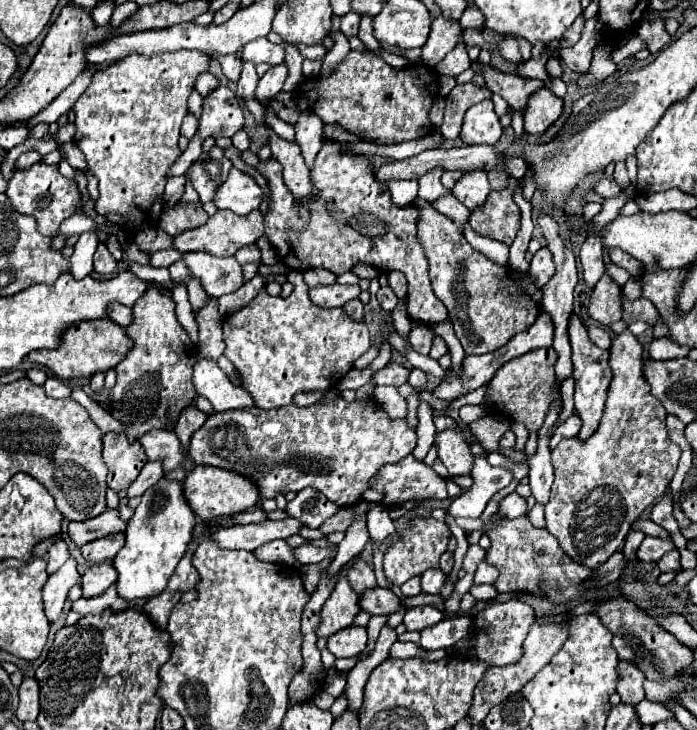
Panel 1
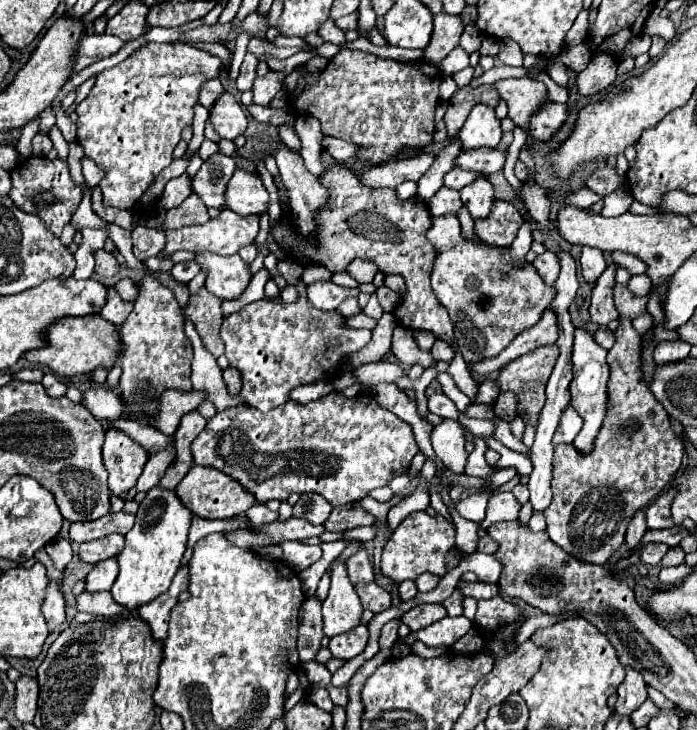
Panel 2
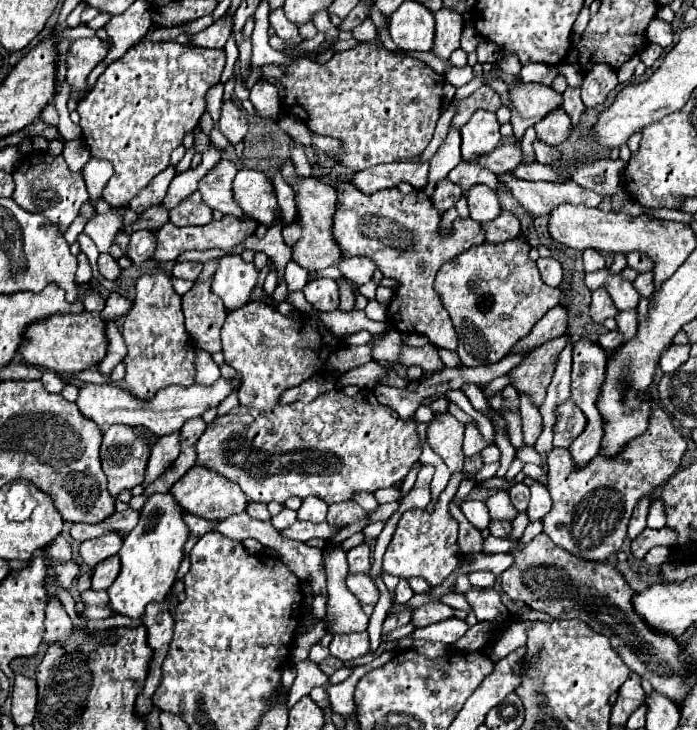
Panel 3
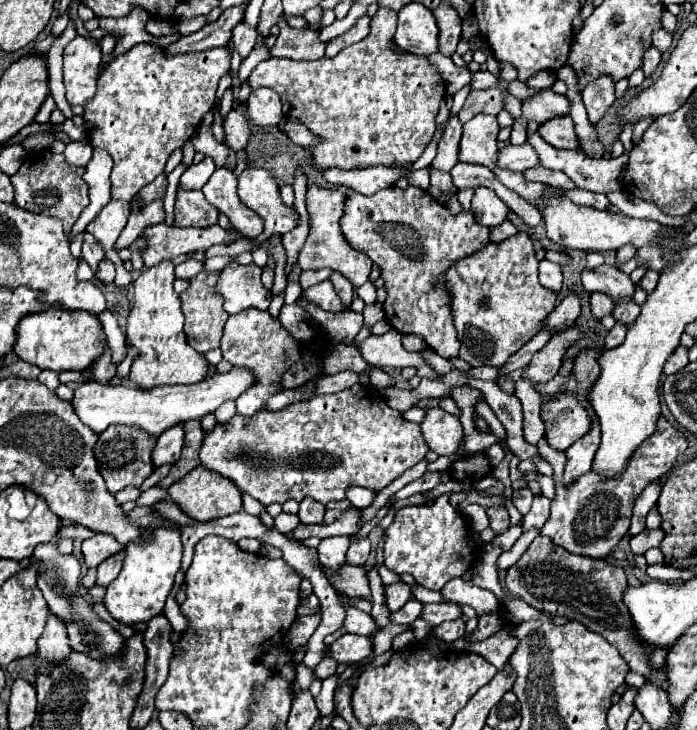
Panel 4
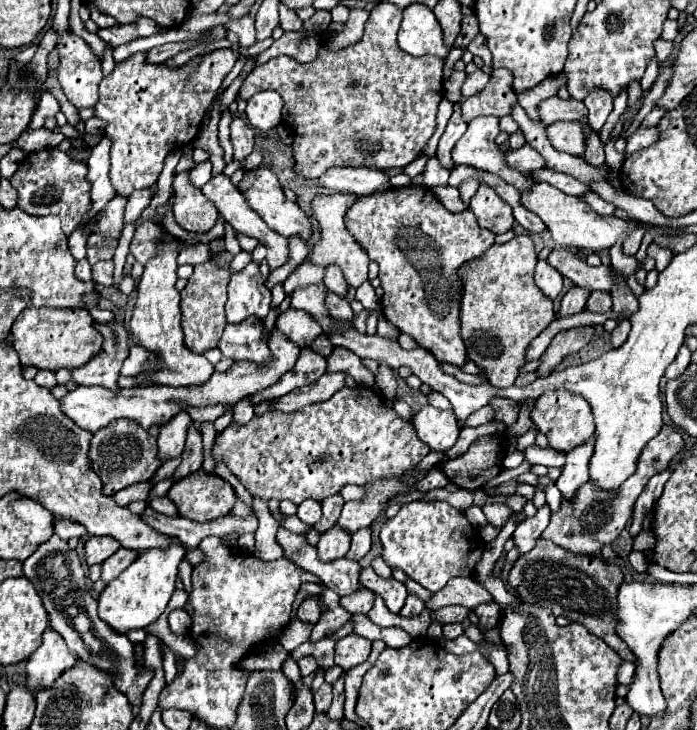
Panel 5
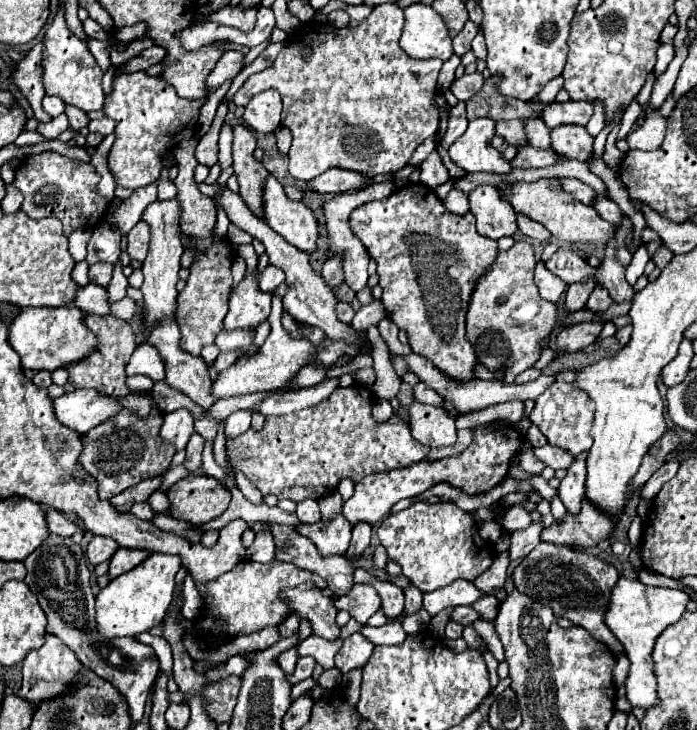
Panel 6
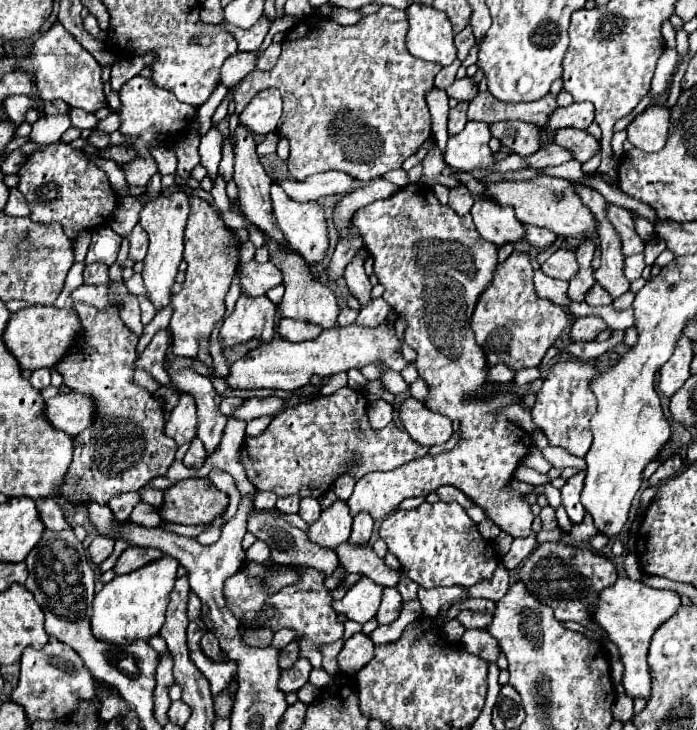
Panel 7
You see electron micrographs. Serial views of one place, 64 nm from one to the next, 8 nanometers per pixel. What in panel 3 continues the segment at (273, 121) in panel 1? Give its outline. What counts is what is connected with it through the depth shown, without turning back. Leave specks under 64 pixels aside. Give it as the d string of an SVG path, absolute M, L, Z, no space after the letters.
M294 142L294 148L292 148L292 162L294 162L294 176L296 178L308 178L312 176L312 168L310 168L310 162L306 158L306 154L302 152L302 146Z

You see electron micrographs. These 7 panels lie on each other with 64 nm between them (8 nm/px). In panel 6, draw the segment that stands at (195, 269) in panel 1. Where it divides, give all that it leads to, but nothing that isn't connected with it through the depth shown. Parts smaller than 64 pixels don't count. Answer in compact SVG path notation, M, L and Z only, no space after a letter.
M252 244L238 246L238 256L246 260L246 276L230 298L230 310L224 318L224 330L258 328L258 324L268 320L270 316L272 296L258 290L258 280L254 276L258 264L254 246Z

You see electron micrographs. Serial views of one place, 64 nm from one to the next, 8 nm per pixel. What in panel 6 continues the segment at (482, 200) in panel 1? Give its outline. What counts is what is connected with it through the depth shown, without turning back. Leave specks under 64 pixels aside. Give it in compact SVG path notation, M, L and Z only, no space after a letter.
M476 186L470 192L470 212L476 216L478 234L490 240L514 236L518 230L514 210L502 202L494 186Z

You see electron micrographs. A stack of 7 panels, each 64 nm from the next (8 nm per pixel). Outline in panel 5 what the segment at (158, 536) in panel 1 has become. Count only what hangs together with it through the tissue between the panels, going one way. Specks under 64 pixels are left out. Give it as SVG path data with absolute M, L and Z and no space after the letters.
M172 538L170 550L142 550L138 554L138 562L132 562L132 566L128 566L118 578L108 582L108 586L98 596L98 616L116 634L146 628L166 610L166 604L174 592L178 566L184 558L184 548L176 538Z

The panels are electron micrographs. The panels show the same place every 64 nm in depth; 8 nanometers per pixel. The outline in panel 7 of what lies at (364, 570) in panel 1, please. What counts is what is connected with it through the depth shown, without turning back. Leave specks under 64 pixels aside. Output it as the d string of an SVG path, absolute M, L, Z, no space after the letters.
M358 512L358 514L354 516L350 542L352 542L352 544L366 544L366 542L370 540L372 526L374 526L374 518L372 518L368 512Z

